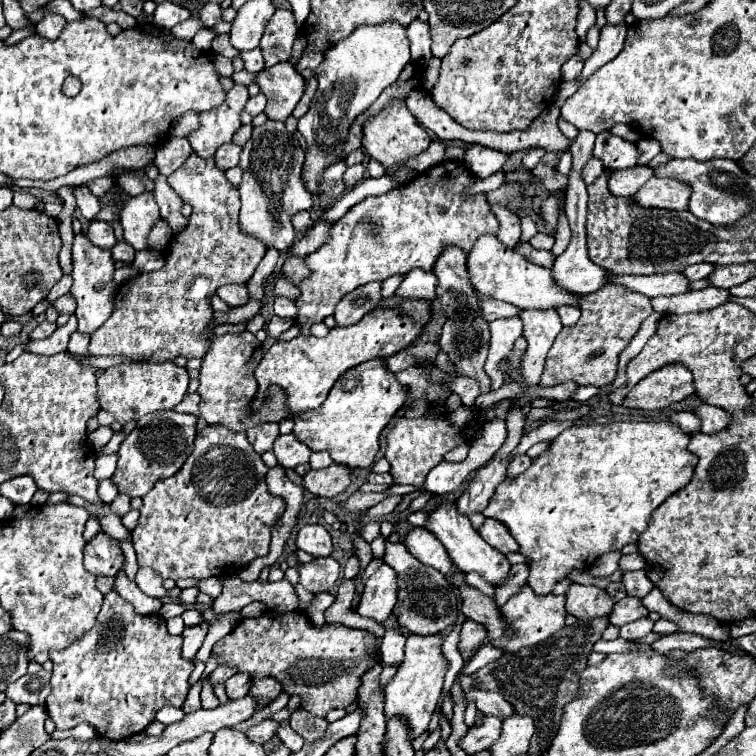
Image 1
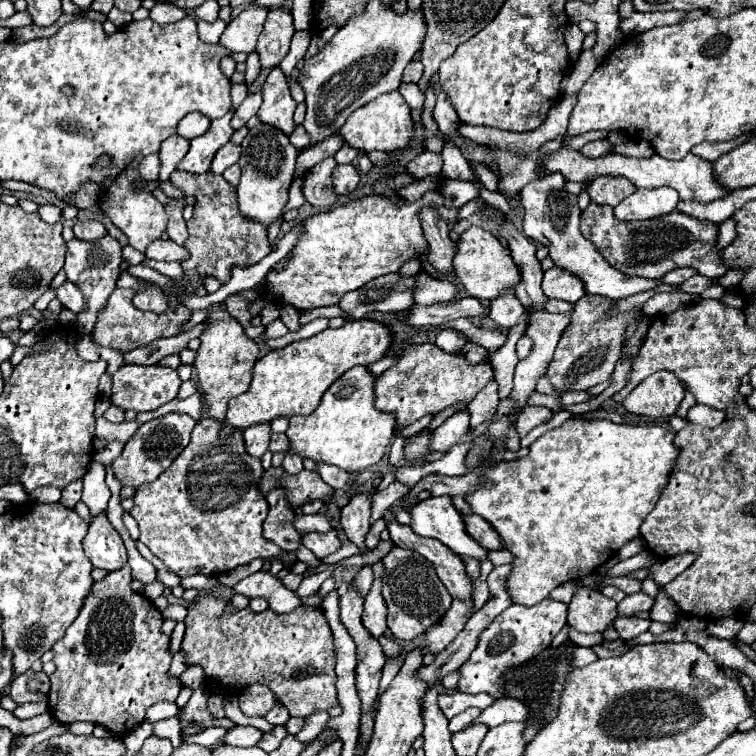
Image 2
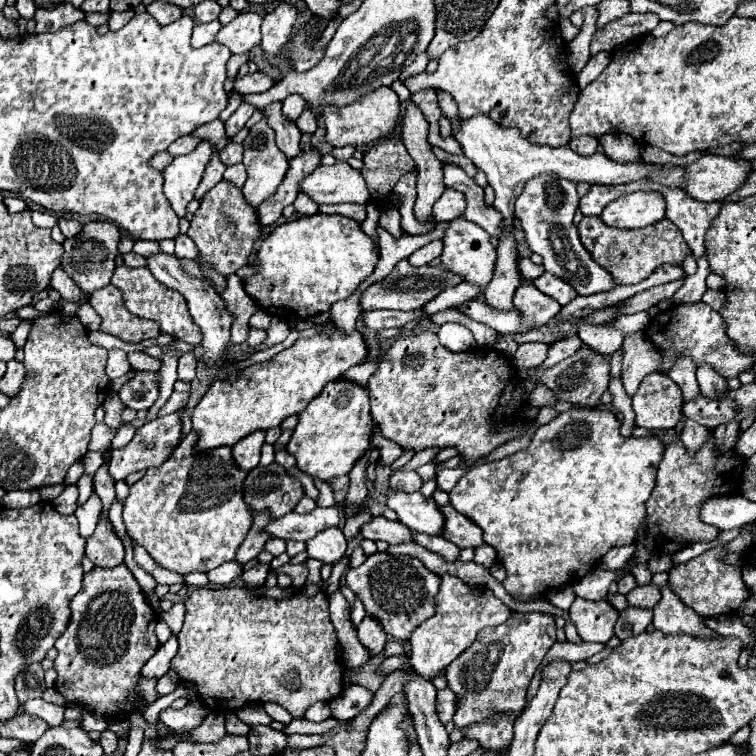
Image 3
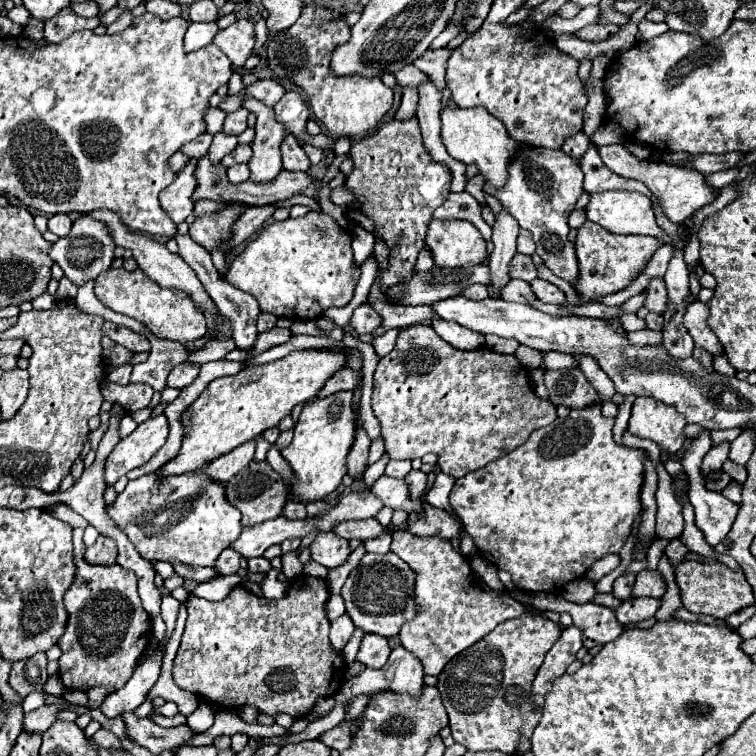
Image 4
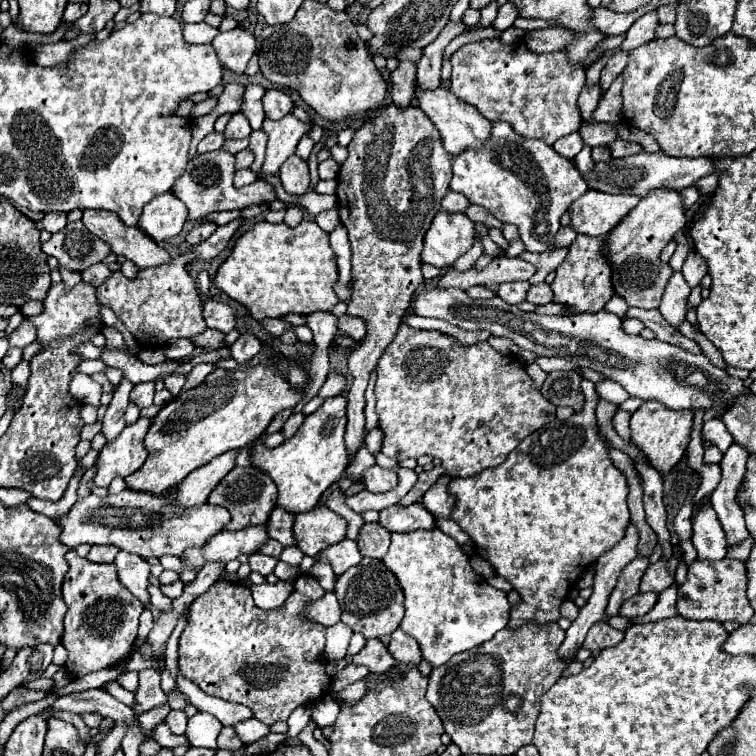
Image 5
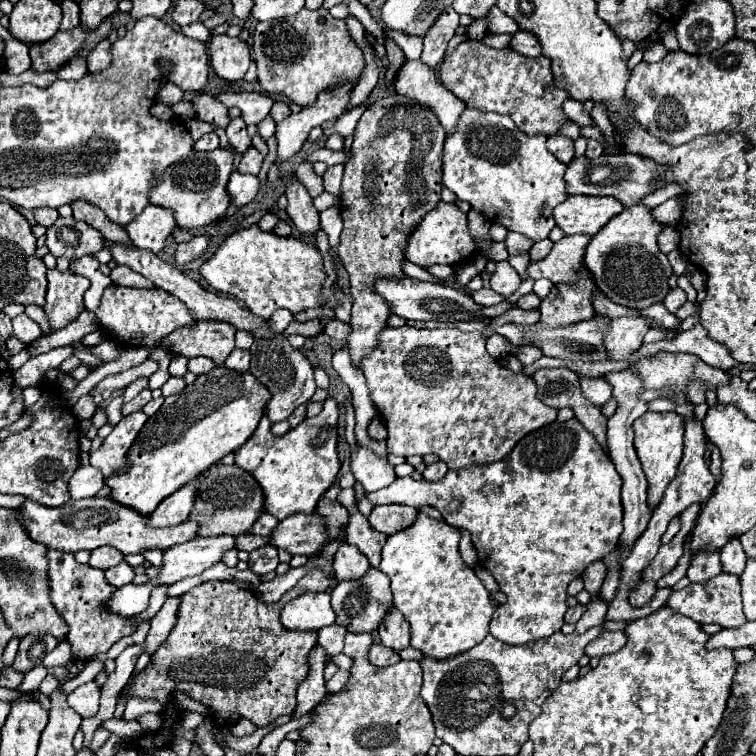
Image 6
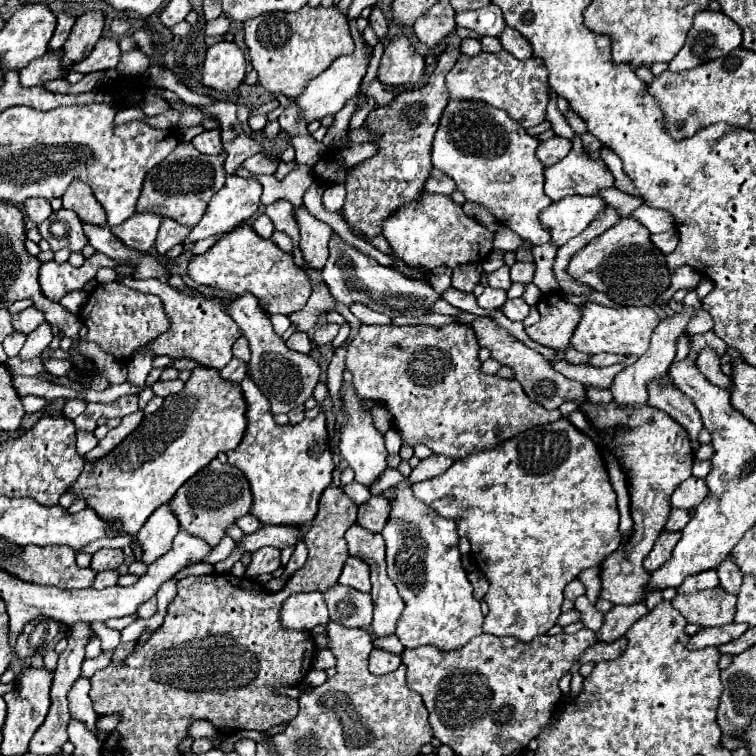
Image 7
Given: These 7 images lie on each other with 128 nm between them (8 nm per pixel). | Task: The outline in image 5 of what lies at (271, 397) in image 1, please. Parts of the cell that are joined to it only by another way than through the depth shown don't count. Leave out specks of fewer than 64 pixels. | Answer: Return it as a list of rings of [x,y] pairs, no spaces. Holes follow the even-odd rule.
[[[84,210],[82,222],[86,228],[102,238],[114,254],[132,260],[140,270],[154,268],[170,260],[168,252],[152,242],[144,232],[132,226],[124,226],[116,214],[106,210]]]

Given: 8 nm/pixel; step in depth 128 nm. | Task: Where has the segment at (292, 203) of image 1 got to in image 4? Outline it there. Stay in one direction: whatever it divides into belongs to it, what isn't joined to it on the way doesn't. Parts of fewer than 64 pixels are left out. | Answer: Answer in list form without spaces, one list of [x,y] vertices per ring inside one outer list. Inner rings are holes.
[[[232,74],[228,82],[228,94],[240,96],[242,98],[242,108],[252,110],[258,120],[256,120],[256,140],[252,144],[252,160],[248,162],[250,166],[250,180],[252,182],[268,182],[278,176],[282,170],[282,160],[280,160],[280,144],[284,138],[290,134],[284,124],[280,124],[274,116],[274,110],[266,108],[262,102],[256,98],[250,98],[246,92],[246,86],[242,82],[240,74]]]

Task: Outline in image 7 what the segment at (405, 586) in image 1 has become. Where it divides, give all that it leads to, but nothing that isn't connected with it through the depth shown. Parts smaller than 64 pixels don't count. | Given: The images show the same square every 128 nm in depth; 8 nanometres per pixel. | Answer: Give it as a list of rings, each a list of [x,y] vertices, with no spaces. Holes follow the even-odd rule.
[[[334,584],[324,592],[330,620],[348,628],[368,628],[372,624],[370,594],[356,592],[350,586]]]

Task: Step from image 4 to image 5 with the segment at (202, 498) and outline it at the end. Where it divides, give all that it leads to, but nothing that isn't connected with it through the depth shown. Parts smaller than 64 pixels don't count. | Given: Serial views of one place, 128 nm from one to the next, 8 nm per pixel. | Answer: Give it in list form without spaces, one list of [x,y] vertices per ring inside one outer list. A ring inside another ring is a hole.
[[[176,488],[162,496],[130,490],[122,490],[118,496],[108,494],[104,498],[90,494],[84,500],[78,500],[66,516],[56,518],[56,524],[62,528],[60,542],[68,548],[76,548],[80,544],[112,544],[136,556],[160,558],[162,554],[180,556],[186,548],[202,546],[216,532],[224,530],[230,520],[230,514],[224,508],[202,504],[198,508],[180,510],[170,502],[174,492]]]

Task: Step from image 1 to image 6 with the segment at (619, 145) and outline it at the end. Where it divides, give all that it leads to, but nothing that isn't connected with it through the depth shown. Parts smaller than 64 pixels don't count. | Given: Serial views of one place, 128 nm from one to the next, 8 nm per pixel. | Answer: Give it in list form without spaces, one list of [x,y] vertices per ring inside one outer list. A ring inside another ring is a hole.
[[[560,134],[548,138],[548,150],[564,164],[568,164],[574,158],[574,142]]]

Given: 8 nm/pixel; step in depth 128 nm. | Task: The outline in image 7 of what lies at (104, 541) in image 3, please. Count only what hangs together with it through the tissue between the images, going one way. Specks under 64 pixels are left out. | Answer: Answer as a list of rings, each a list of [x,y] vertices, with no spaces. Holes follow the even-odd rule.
[[[102,548],[92,556],[90,568],[96,572],[102,570],[116,570],[120,564],[124,564],[124,554],[122,550],[112,550],[112,548]]]

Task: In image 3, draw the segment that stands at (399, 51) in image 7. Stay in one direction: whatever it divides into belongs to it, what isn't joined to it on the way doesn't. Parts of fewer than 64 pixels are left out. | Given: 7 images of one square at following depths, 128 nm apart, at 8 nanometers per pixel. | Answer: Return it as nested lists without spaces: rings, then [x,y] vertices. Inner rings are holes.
[[[476,114],[468,120],[460,120],[458,128],[452,130],[452,136],[458,140],[462,146],[462,154],[474,162],[478,170],[482,170],[488,176],[490,186],[496,192],[494,208],[504,216],[504,224],[508,228],[514,228],[514,202],[516,196],[520,196],[526,180],[538,174],[554,172],[560,178],[576,180],[576,182],[592,182],[592,184],[626,184],[626,182],[636,182],[636,180],[646,180],[648,178],[648,166],[644,164],[618,164],[604,154],[596,152],[592,156],[580,156],[572,152],[568,146],[552,148],[552,146],[542,146],[536,142],[530,142],[522,138],[516,128],[504,128],[496,122],[492,122],[484,114]],[[500,236],[498,240],[498,258],[496,258],[496,268],[494,276],[484,292],[484,298],[490,306],[510,310],[512,296],[516,288],[520,286],[520,272],[518,272],[518,246],[514,236]]]

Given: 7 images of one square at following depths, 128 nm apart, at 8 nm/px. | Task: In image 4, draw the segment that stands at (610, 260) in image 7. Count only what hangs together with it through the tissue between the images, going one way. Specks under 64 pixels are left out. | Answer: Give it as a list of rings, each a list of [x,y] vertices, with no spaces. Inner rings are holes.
[[[622,144],[602,146],[602,148],[598,148],[598,154],[600,154],[602,162],[614,174],[634,178],[634,180],[642,180],[648,186],[648,190],[652,192],[652,196],[658,200],[664,216],[674,224],[682,224],[686,218],[690,218],[694,214],[694,210],[702,208],[704,204],[710,204],[716,198],[716,190],[704,182],[706,176],[700,176],[698,172],[692,172],[688,168],[680,168],[680,166],[676,168],[674,164],[660,164],[660,162],[652,164],[652,162],[646,162],[646,160],[638,160]],[[664,278],[650,280],[650,284],[644,288],[644,294],[646,294],[644,306],[650,312],[656,312],[656,314],[664,314],[666,312],[666,286],[664,286]]]

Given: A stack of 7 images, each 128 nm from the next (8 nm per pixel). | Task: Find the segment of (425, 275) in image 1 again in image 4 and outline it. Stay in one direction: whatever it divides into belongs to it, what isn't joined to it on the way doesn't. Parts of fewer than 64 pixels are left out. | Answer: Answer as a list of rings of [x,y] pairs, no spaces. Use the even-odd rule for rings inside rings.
[[[472,284],[468,288],[464,288],[464,296],[470,298],[470,300],[484,300],[490,296],[490,290],[488,286],[482,286],[482,284]],[[400,328],[388,330],[374,339],[372,345],[379,358],[386,356],[394,349],[395,341],[400,333],[400,330]]]

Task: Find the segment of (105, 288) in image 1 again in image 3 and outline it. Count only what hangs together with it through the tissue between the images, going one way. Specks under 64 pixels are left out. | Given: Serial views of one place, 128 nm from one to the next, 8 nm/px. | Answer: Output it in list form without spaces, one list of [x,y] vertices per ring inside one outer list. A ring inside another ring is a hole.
[[[106,220],[88,222],[82,226],[78,236],[64,240],[64,244],[62,244],[64,246],[62,268],[80,286],[82,292],[92,294],[94,290],[108,286],[112,272],[116,268],[114,258],[118,256],[118,242],[120,242],[120,228],[116,224],[106,222]]]

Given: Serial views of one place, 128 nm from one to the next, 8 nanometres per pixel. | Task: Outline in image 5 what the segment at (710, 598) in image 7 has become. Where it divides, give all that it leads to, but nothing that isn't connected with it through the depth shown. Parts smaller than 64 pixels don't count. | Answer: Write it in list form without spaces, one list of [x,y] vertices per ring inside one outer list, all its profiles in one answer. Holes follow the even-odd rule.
[[[724,558],[717,562],[695,560],[688,568],[686,578],[686,582],[678,588],[678,600],[676,600],[676,610],[682,618],[716,620],[716,622],[734,620],[738,624],[748,624],[750,618],[754,616],[754,610],[746,598],[746,567],[743,562],[730,558]]]

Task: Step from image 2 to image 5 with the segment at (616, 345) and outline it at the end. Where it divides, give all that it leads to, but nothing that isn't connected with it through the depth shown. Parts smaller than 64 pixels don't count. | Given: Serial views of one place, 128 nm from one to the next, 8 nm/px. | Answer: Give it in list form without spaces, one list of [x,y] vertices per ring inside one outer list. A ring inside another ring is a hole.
[[[550,372],[540,392],[554,406],[570,406],[576,412],[584,406],[584,394],[580,392],[580,376],[576,372]]]

